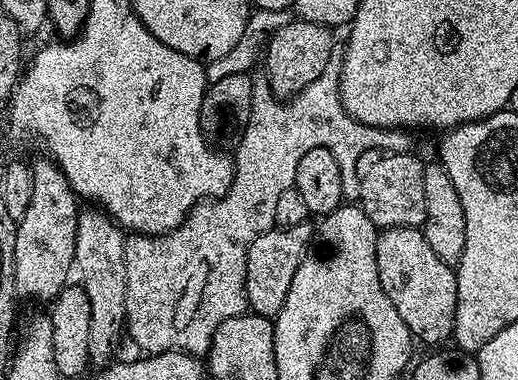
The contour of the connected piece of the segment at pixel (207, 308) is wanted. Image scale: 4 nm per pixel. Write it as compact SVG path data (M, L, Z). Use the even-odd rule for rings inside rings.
M333 56L322 76L287 101L276 98L266 81L256 81L251 87L249 109L245 114L247 127L243 130L239 147L233 150L235 175L226 194L218 200L198 202L187 219L168 234L132 233L126 239L124 260L127 297L133 297L139 306L143 306L143 310L147 310L147 314L151 314L151 318L135 318L135 325L129 328L129 335L143 352L152 355L182 350L185 354L206 355L211 349L211 337L215 335L215 329L225 320L235 318L248 309L246 294L239 295L239 282L245 284L247 275L247 253L257 236L275 226L277 196L294 187L297 164L301 164L305 152L312 148L329 148L329 152L333 152L333 160L337 160L341 168L343 196L347 200L358 199L361 177L359 161L370 150L383 149L379 151L384 155L412 153L411 138L407 135L410 133L406 129L366 126L349 116L339 93L342 72L343 58Z

